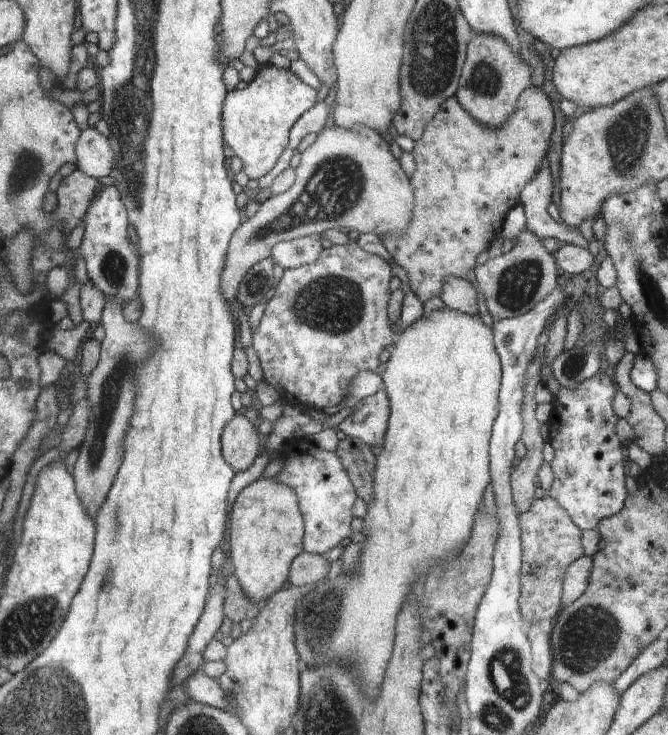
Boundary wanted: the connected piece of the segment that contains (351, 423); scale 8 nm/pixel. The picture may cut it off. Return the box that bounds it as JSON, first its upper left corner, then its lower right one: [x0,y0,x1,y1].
[340,388,390,446]

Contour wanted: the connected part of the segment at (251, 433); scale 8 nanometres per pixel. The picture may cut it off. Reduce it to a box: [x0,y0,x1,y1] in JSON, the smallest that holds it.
[221,412,262,474]

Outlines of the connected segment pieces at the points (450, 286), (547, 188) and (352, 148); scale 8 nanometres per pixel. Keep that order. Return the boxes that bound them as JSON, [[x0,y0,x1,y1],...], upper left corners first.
[[439,276,479,315],[520,158,589,248],[222,126,413,302]]

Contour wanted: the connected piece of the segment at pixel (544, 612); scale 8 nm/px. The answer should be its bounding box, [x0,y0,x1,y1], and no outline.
[519,494,593,624]

